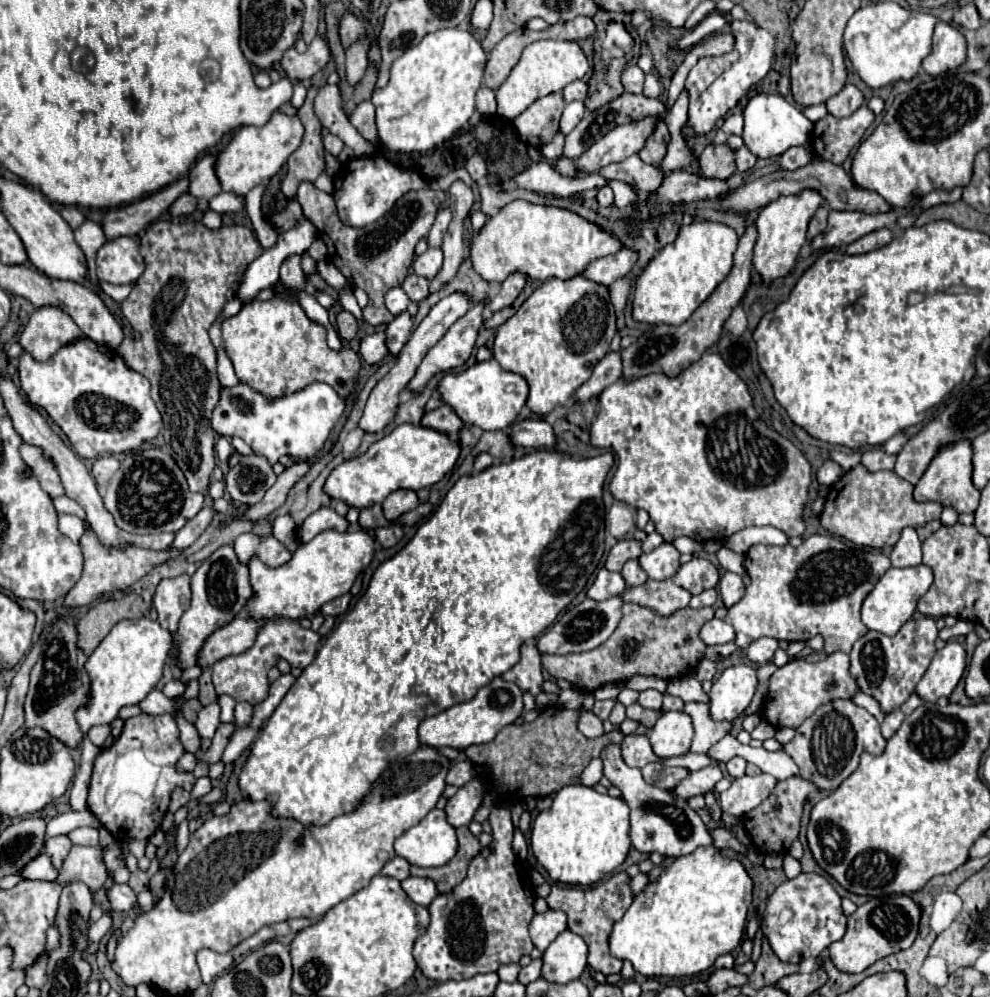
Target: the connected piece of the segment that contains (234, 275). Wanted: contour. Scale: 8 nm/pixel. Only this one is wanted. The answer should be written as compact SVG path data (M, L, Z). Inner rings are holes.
M156 221L148 227L148 231L144 233L142 241L140 241L140 253L144 257L144 263L146 263L146 271L142 273L142 277L136 281L132 293L122 301L122 315L130 321L130 325L140 333L140 341L134 341L122 349L130 349L130 351L118 351L124 359L126 359L126 365L142 375L146 375L146 379L150 379L152 383L152 399L156 401L160 413L162 413L162 419L164 419L164 429L162 429L162 435L164 435L164 441L170 443L170 447L174 449L176 453L176 463L178 467L182 469L182 473L186 475L188 479L188 485L190 485L190 491L198 491L198 493L206 493L208 485L210 485L210 475L212 475L212 469L216 465L216 451L214 451L214 441L216 441L216 433L210 425L210 419L212 419L212 411L214 407L218 405L220 401L220 391L222 391L222 385L218 381L218 373L216 373L216 347L212 345L210 337L208 337L208 329L212 327L212 323L220 317L224 305L236 297L236 291L238 291L238 285L240 285L240 279L244 275L244 269L258 257L262 255L262 245L258 243L258 239L254 237L254 233L246 227L240 227L240 225L234 225L234 227L222 227L220 231L210 231L206 229L200 221L186 221L186 223L172 223L172 221ZM156 319L166 319L166 323L160 327L160 331L156 331Z

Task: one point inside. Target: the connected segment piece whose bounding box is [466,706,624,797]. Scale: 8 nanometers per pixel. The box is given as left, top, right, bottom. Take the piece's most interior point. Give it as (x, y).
(518, 766)

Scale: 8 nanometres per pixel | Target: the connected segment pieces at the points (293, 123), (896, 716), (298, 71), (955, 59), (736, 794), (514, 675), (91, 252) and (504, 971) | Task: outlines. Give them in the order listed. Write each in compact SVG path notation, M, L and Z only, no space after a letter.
M276 111L272 119L262 127L242 127L226 145L226 149L218 153L216 175L222 183L222 189L246 195L252 187L268 183L270 177L276 175L280 167L286 163L286 159L300 147L302 135L304 135L304 125L298 119L298 115L290 117L280 111Z
M892 711L890 715L886 715L886 719L882 721L882 735L886 739L890 739L898 731L902 721L904 721L904 713L902 711Z
M316 37L304 53L298 53L294 47L288 47L282 55L280 69L286 73L290 81L302 81L318 73L328 61L330 61L330 51L326 41L322 37Z
M938 21L932 39L932 55L922 63L928 75L940 75L944 71L956 69L966 61L966 37L950 23Z
M760 773L754 777L738 777L732 779L730 789L720 793L720 807L724 813L732 817L742 817L750 813L754 807L758 807L776 787L776 779L768 773Z
M526 643L522 645L522 657L520 661L502 675L502 679L518 683L518 687L522 691L532 693L534 697L542 693L542 663L540 663L540 651L534 643Z
M87 220L80 229L74 231L74 235L76 235L76 243L80 245L88 261L88 279L98 279L94 259L96 259L96 251L102 247L102 243L106 243L106 235L102 227L94 221Z
M514 963L514 965L506 965L506 967L500 967L498 969L498 977L502 981L516 981L518 979L518 973L520 973L520 965Z

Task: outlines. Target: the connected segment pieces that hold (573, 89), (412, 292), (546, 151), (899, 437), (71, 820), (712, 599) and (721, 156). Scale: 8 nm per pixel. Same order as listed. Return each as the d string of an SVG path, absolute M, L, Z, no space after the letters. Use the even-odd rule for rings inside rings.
M572 81L562 91L566 103L570 103L570 101L584 101L586 99L586 93L588 93L586 81Z
M408 275L406 279L404 279L404 283L402 283L402 289L406 291L406 295L412 299L412 301L422 301L422 299L426 299L428 297L428 293L430 293L430 279L426 279L426 277L420 277L420 275Z
M558 133L548 145L542 147L542 155L546 159L556 159L562 157L562 149L564 149L564 133Z
M900 432L889 439L885 445L883 445L883 449L885 449L887 453L897 454L907 441L908 437L903 432Z
M84 809L84 811L68 811L68 813L62 813L62 815L56 815L48 821L48 829L46 829L46 839L48 837L54 837L54 835L62 835L62 833L70 833L78 827L84 827L84 825L90 825L90 827L96 827L100 829L102 823L98 821L98 817L90 811L90 809Z
M706 589L706 591L702 591L702 593L698 593L698 595L692 597L690 607L694 607L694 609L696 607L712 607L716 603L716 599L718 599L716 589Z
M708 145L698 157L698 161L704 177L728 179L736 171L734 151L728 145Z

